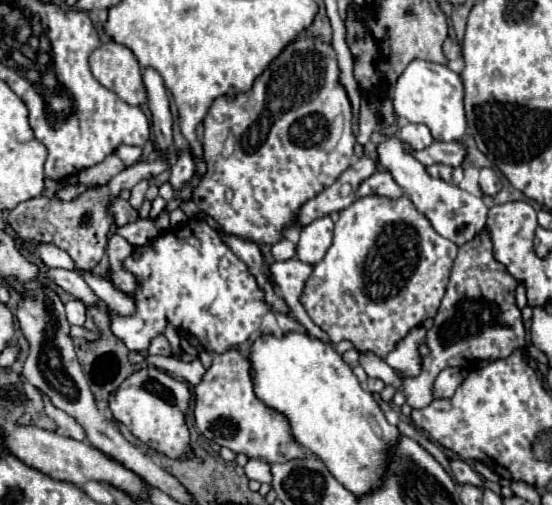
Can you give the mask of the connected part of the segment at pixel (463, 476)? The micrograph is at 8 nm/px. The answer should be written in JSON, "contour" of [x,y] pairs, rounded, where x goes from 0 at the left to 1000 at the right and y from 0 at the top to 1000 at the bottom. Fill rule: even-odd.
{"contour":[[[815,907],[815,927],[819,927],[819,939],[822,939],[822,947],[826,947],[830,958],[859,958],[859,962],[873,966],[870,939],[862,939],[841,911]]]}

